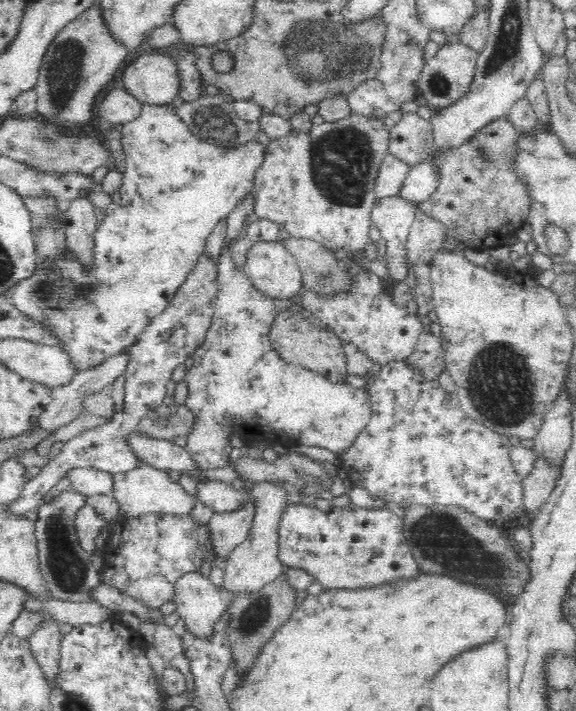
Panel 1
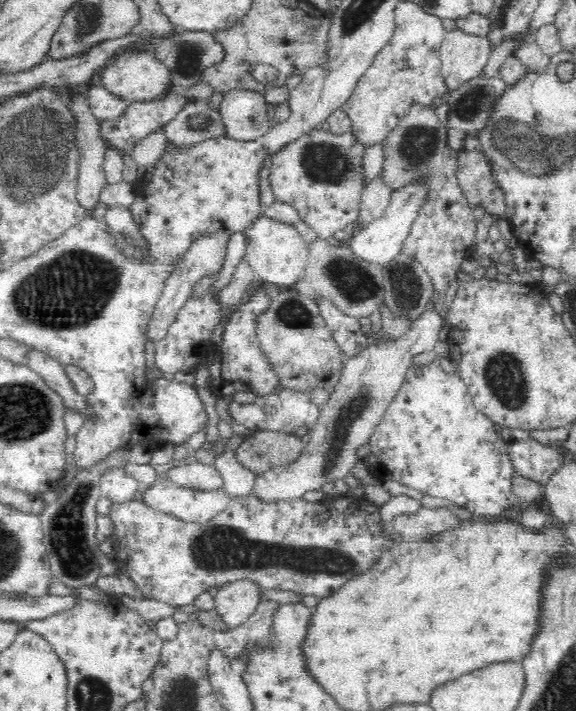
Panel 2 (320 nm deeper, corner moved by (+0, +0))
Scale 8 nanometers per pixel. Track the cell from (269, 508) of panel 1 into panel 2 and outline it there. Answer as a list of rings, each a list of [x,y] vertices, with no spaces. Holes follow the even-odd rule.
[[[241,578],[223,585],[214,594],[215,609],[226,625],[234,628],[254,614],[263,589],[251,578]]]

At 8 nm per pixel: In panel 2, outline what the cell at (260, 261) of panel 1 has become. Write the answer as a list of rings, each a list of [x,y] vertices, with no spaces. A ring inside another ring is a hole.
[[[267,216],[257,217],[242,232],[245,236],[245,254],[242,258],[252,268],[258,283],[263,286],[289,286],[298,282],[305,271],[309,258],[308,244],[297,231],[296,227],[270,220]]]

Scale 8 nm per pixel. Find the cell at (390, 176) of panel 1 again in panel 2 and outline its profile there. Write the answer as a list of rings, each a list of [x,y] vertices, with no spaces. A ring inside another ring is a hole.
[[[383,172],[378,173],[369,183],[365,183],[357,227],[378,218],[384,212],[390,202],[392,191],[393,188],[384,181]]]

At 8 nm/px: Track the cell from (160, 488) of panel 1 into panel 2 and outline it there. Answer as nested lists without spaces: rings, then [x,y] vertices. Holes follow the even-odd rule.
[[[161,477],[142,488],[142,500],[146,506],[164,514],[183,521],[203,523],[224,510],[230,498],[222,488],[212,492],[194,490]]]

